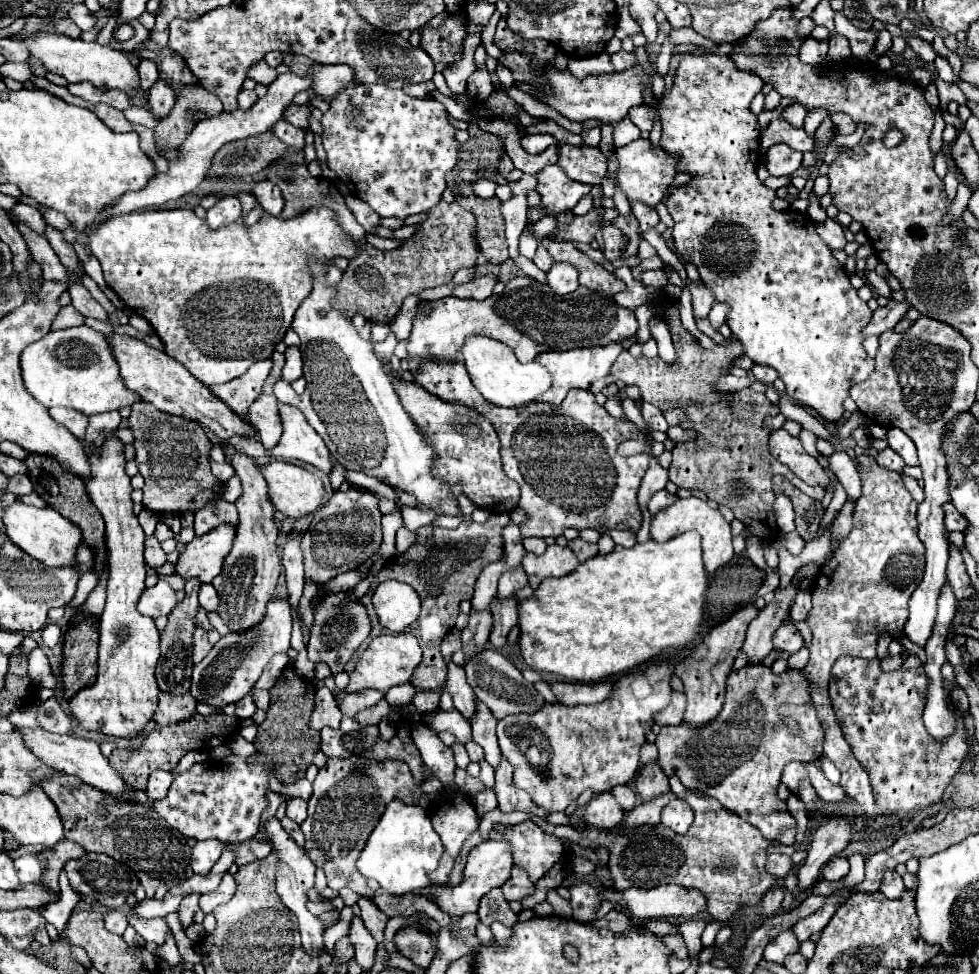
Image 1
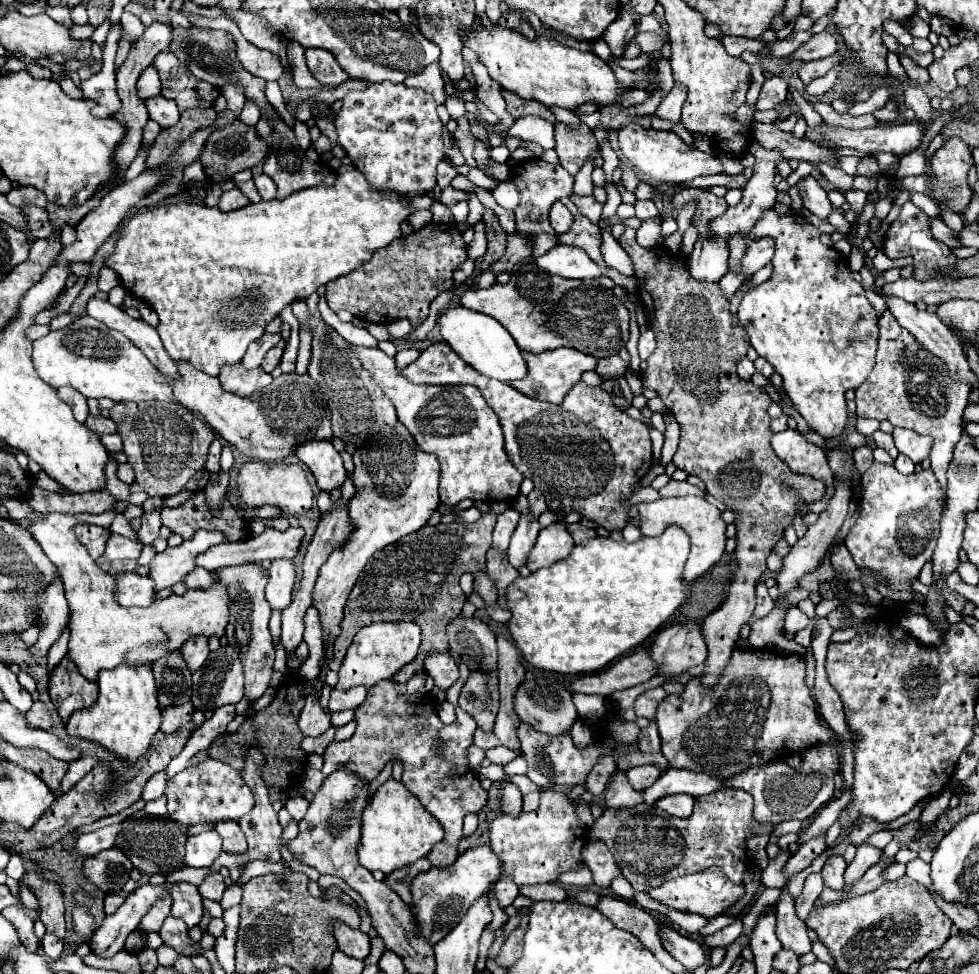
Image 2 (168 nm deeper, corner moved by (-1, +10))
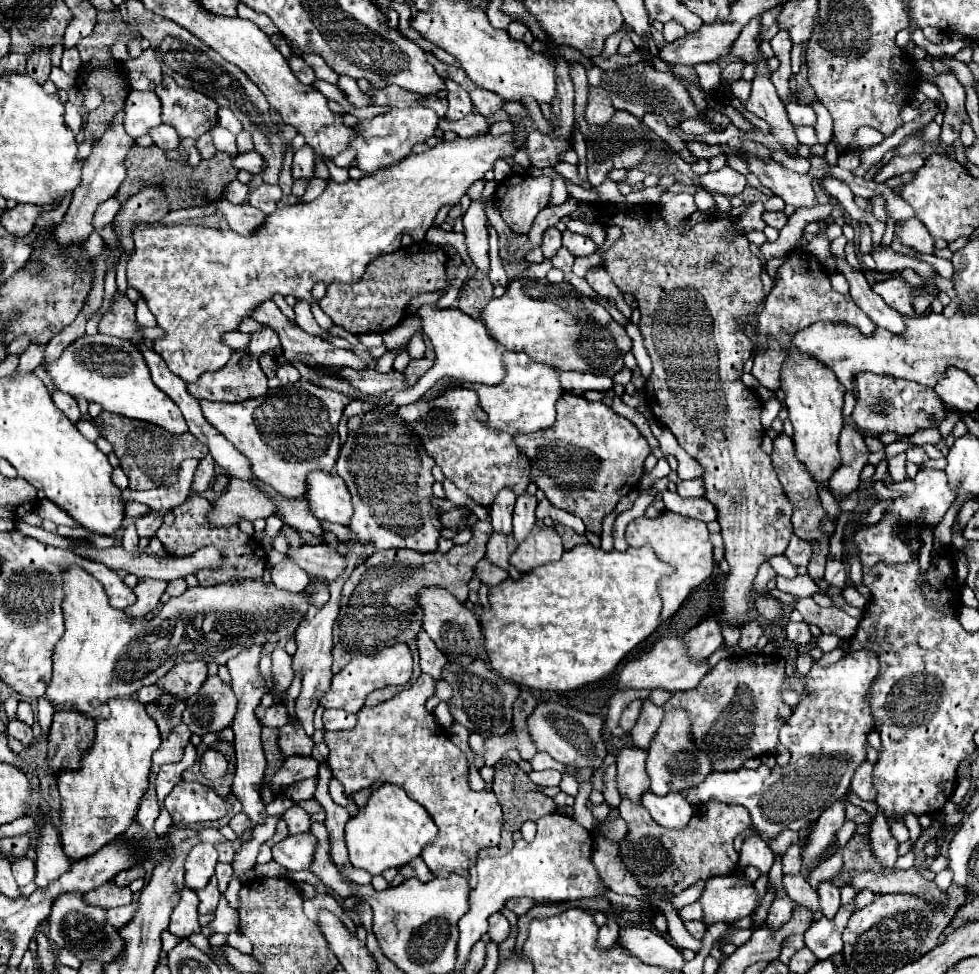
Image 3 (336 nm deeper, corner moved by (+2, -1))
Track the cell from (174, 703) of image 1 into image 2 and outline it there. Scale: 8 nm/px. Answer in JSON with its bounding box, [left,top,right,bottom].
[162,702,194,732]

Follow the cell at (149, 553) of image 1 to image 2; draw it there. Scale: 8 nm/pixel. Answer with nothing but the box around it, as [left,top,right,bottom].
[138,508,160,544]

